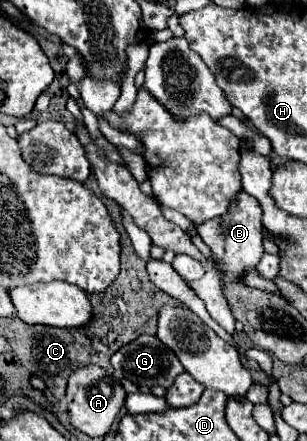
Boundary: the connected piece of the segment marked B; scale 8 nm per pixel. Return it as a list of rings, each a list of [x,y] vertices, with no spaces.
[[[245,191],[239,193],[237,197],[237,203],[221,217],[213,217],[209,221],[203,221],[201,225],[197,225],[197,231],[199,235],[203,237],[205,245],[211,249],[211,255],[213,255],[213,263],[215,267],[223,273],[223,281],[241,281],[241,277],[249,271],[249,269],[255,269],[261,255],[263,255],[263,223],[261,223],[261,207],[257,205],[257,199],[255,197],[249,197]]]

